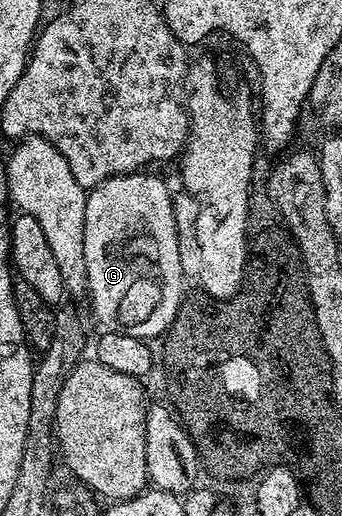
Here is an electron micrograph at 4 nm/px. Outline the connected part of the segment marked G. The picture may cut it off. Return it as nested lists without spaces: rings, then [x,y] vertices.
[[[137,171],[134,173],[124,173],[121,177],[111,177],[106,179],[101,185],[88,193],[88,202],[86,203],[86,223],[85,223],[85,263],[86,275],[88,276],[87,296],[92,297],[91,311],[98,318],[106,318],[112,327],[118,326],[119,332],[126,335],[134,335],[145,339],[159,338],[167,333],[172,325],[172,320],[176,317],[180,309],[180,303],[185,296],[184,290],[184,267],[180,263],[180,233],[175,229],[176,209],[172,206],[172,193],[168,190],[168,185],[160,177],[155,177],[152,171]]]

